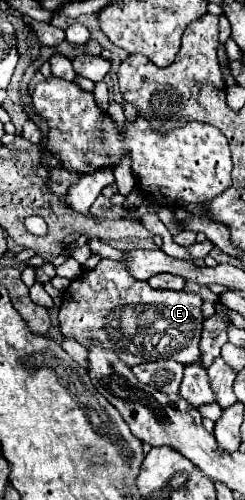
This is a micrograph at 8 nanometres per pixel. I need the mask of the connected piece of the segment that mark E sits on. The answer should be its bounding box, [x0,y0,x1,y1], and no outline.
[59,259,203,367]

